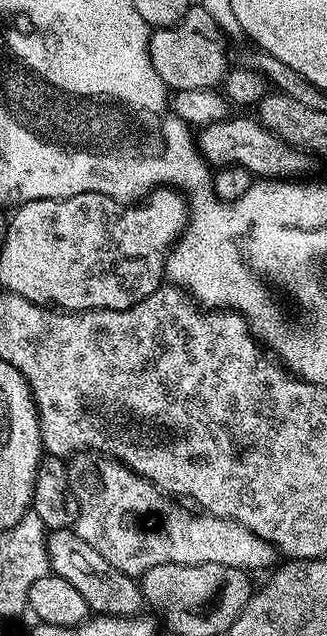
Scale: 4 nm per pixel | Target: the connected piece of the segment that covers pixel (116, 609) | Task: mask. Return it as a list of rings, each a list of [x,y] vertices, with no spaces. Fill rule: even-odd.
[[[71,528],[52,531],[47,538],[50,571],[64,578],[83,595],[90,611],[96,615],[134,617],[144,607],[144,596],[138,581],[118,570],[99,550],[84,542]]]

